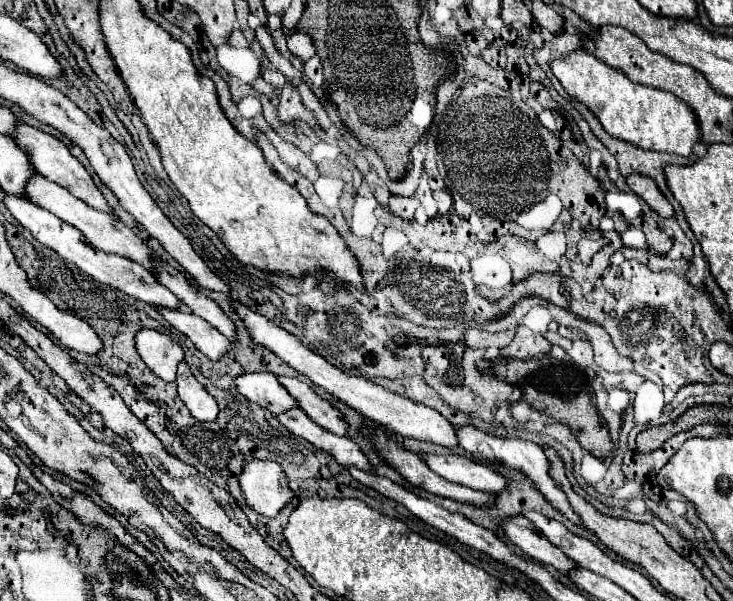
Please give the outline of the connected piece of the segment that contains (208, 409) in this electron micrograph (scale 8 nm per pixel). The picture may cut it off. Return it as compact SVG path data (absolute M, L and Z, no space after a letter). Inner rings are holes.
M182 361L178 365L178 395L184 401L184 405L190 409L192 417L198 421L216 421L218 419L218 403L208 393L208 389L192 375L190 367Z

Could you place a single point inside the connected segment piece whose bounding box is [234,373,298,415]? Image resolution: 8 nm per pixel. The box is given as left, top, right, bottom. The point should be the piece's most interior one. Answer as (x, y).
(263, 389)

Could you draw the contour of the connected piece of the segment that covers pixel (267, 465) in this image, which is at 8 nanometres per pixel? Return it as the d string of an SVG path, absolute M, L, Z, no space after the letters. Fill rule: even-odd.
M250 461L240 475L246 503L264 517L276 517L292 499L294 491L288 487L282 467L274 461Z

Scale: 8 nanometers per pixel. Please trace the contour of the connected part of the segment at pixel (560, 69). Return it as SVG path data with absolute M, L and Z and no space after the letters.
M584 49L570 53L566 59L550 61L550 69L572 97L598 115L598 121L612 137L634 143L642 149L682 157L690 157L694 147L700 143L702 131L696 115L692 115L692 107L672 93L662 93L660 89L632 83L620 69L610 67Z

